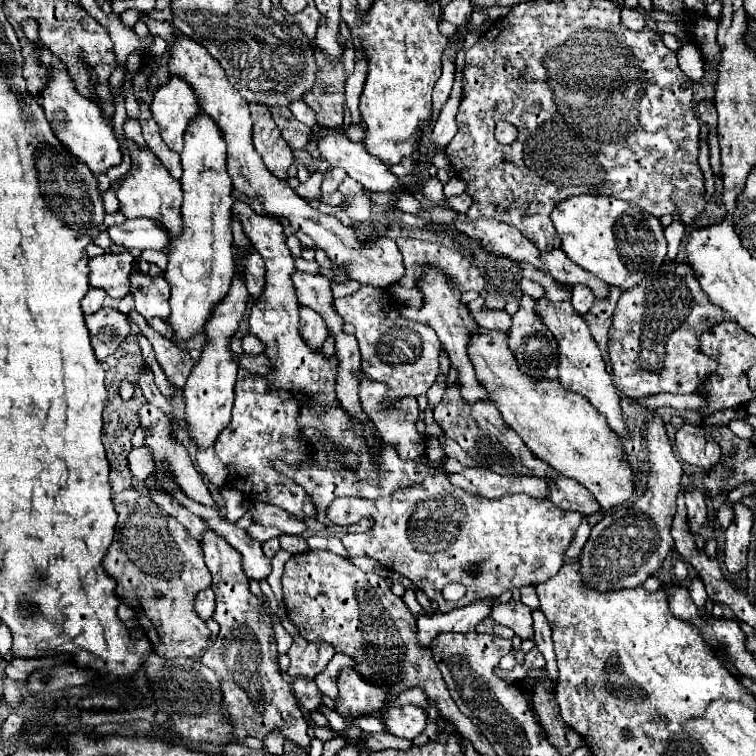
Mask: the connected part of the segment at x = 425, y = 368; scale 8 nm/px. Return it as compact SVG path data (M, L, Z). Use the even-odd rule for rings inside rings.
M361 286L355 294L335 300L337 314L355 326L355 338L363 356L363 374L369 380L377 380L389 386L383 398L383 408L393 402L413 396L423 396L439 376L439 352L441 342L427 324L401 316L401 304L393 300L387 288Z

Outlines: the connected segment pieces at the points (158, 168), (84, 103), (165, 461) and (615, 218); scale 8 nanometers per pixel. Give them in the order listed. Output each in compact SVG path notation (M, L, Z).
M127 140L127 146L131 150L131 168L129 172L121 178L121 186L117 190L117 198L119 198L119 212L125 218L137 218L137 216L145 216L149 220L155 220L159 228L163 228L169 238L177 238L181 234L181 182L175 180L167 168L161 164L161 160L145 150L139 150L131 140Z
M41 50L41 62L53 70L53 76L47 82L47 88L43 92L43 102L41 102L41 106L45 110L45 118L51 124L53 134L61 140L61 146L75 160L83 162L95 176L105 174L109 168L113 168L121 162L121 150L119 150L119 142L115 140L113 128L101 116L101 110L95 102L77 94L75 84L69 78L65 66L49 50Z
M145 404L145 406L139 410L139 418L141 418L141 426L147 428L145 444L153 448L159 470L169 470L169 472L173 474L173 480L177 480L179 488L185 492L185 496L189 496L189 498L193 498L193 500L199 500L199 502L205 504L205 506L217 508L215 502L213 502L213 498L211 498L211 494L209 494L209 490L207 490L207 486L205 486L205 482L203 482L203 476L197 472L197 468L193 466L191 458L187 456L185 446L181 446L181 444L171 436L171 432L169 432L169 418L167 418L159 408L155 408L155 406L151 406L151 404Z
M575 196L563 200L553 210L551 220L563 240L563 252L609 286L629 290L665 262L667 240L659 220L631 202L605 196Z

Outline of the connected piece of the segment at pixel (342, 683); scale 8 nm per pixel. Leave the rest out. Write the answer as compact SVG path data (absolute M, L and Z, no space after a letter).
M343 668L339 672L339 700L337 712L349 720L363 714L377 714L389 700L389 690L377 684L369 684L357 676L355 670Z

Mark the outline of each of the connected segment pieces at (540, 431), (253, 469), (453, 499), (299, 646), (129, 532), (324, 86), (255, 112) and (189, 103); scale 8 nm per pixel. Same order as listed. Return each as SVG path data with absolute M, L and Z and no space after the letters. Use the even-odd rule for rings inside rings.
M499 330L479 332L479 336L475 336L469 342L469 358L473 360L473 368L477 372L477 378L481 378L481 384L485 384L485 388L489 388L489 400L499 408L503 420L521 436L521 440L531 448L531 452L535 456L539 456L541 460L551 464L559 474L573 478L581 486L585 486L595 496L595 500L603 506L603 510L615 508L631 498L631 494L635 492L635 480L633 480L631 464L625 458L623 442L609 428L605 416L601 416L601 412L597 412L589 404L589 400L585 400L585 396L567 394L561 388L559 380L539 380L537 382L537 380L531 380L529 376L525 376L517 368L513 354L509 354L507 334L499 332Z
M245 374L235 384L235 404L233 404L233 416L229 426L217 436L215 440L215 454L221 458L221 462L229 470L229 486L239 490L243 496L247 496L253 502L265 502L283 508L285 512L293 514L299 520L315 518L317 510L309 494L295 484L291 478L287 482L281 482L283 476L273 470L273 460L283 460L291 466L309 462L311 450L301 440L301 430L297 424L299 416L299 402L291 396L285 388L271 388L263 376L259 374Z
M439 468L439 472L427 476L415 486L409 486L401 492L393 492L385 498L377 498L371 520L373 528L369 532L341 536L341 542L347 548L349 556L369 556L381 562L387 570L403 574L421 592L425 592L431 600L439 604L439 612L449 612L479 598L499 598L507 588L537 586L555 576L563 564L563 554L569 548L583 516L579 512L561 510L551 500L533 500L531 496L521 494L485 500L453 486L447 478L447 470ZM473 564L479 566L477 576L469 576L465 572L465 568ZM451 582L459 582L467 588L467 594L457 602L447 602L441 596L443 586Z
M293 636L293 646L289 648L290 665L287 670L287 673L290 674L291 677L296 675L304 675L311 679L320 673L320 671L324 670L327 664L332 659L334 655L334 649L327 642L309 642L309 640L305 640L303 636Z
M129 488L115 494L113 504L117 510L117 526L115 538L103 558L103 568L117 580L117 596L133 610L139 610L135 618L143 626L157 656L165 660L199 656L211 638L211 632L195 616L193 608L193 596L201 588L211 586L201 544L141 490Z
M315 52L317 74L311 90L303 94L303 102L315 112L319 126L343 126L345 114L345 68L341 60L331 62L325 52Z
M249 104L253 118L253 144L265 162L265 168L279 180L287 180L287 168L293 162L289 144L283 140L281 130L273 122L267 106Z
M171 76L171 82L155 92L151 112L155 122L159 124L163 142L173 152L181 152L185 130L199 114L197 100L193 98L189 84L177 80L177 76Z

